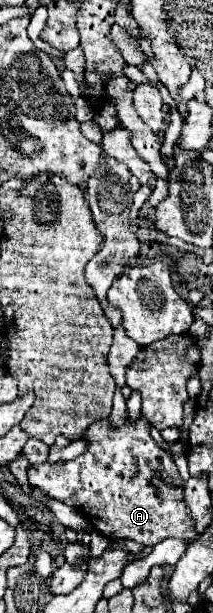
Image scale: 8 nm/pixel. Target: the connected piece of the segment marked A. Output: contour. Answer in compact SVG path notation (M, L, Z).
M139 417L135 423L127 421L125 425L113 429L113 427L109 427L107 419L101 419L101 421L95 421L93 425L89 425L85 437L89 439L89 449L81 457L67 461L63 465L43 463L43 465L29 467L27 477L29 477L29 485L33 487L31 497L35 501L39 501L43 505L45 503L43 495L49 495L49 497L63 501L65 505L75 507L89 519L89 523L95 531L103 533L111 541L121 539L121 537L131 537L141 545L157 545L159 541L163 541L167 537L177 537L177 539L185 539L185 541L197 539L197 535L193 531L193 521L191 521L185 501L183 501L183 481L179 477L177 465L149 435L149 421Z

